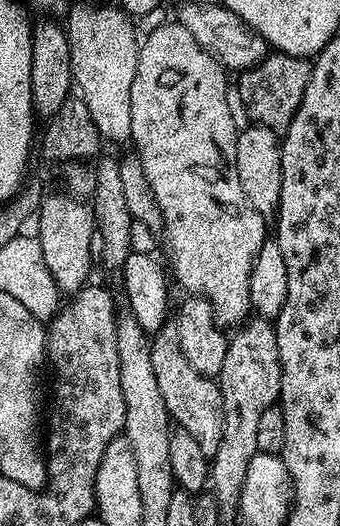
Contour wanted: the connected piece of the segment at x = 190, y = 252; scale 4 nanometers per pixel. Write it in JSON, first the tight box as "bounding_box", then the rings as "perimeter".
{"bounding_box":[130,21,269,329],"perimeter":[[[166,21],[159,28],[147,33],[142,42],[139,43],[137,73],[133,77],[133,85],[131,86],[130,142],[135,143],[136,149],[139,150],[137,152],[138,161],[143,167],[143,172],[149,181],[151,192],[163,218],[161,230],[163,230],[164,237],[167,238],[167,255],[171,258],[169,271],[174,282],[176,279],[187,290],[188,296],[206,299],[211,304],[211,312],[215,315],[215,321],[220,328],[228,329],[227,327],[231,327],[230,329],[235,329],[252,314],[251,270],[255,267],[259,258],[259,251],[268,238],[269,227],[265,220],[248,205],[245,193],[241,189],[241,181],[237,177],[237,141],[235,140],[237,126],[235,127],[235,119],[231,116],[231,103],[227,100],[227,78],[229,78],[228,72],[219,66],[217,60],[204,47],[197,45],[193,33],[189,33],[189,29],[185,29],[182,23]]]}

